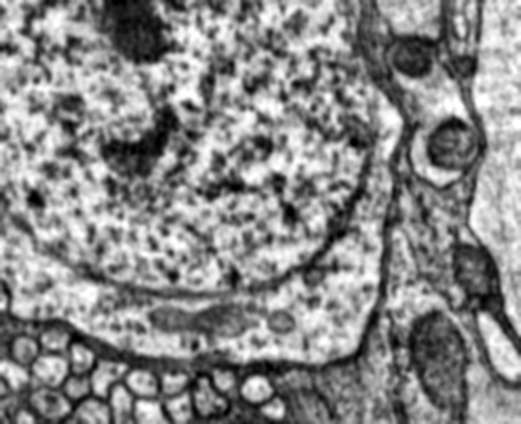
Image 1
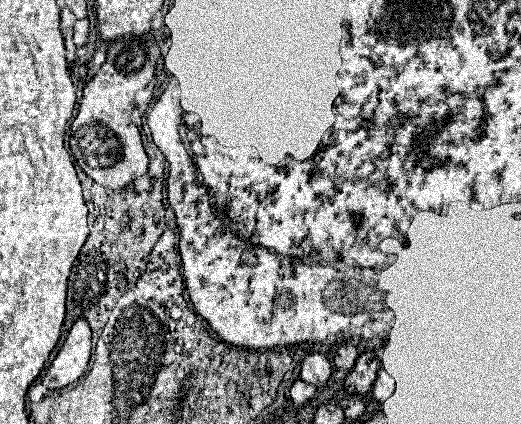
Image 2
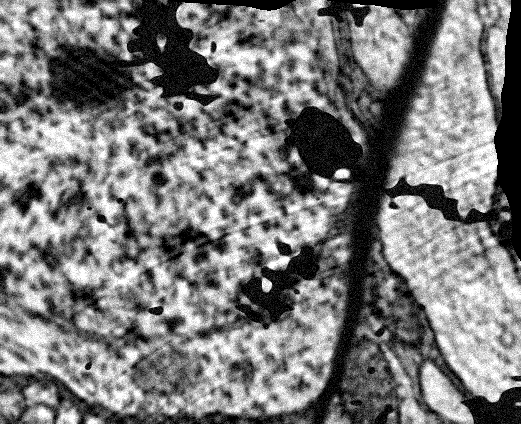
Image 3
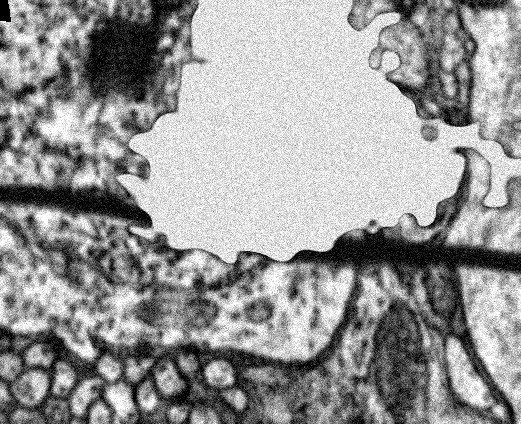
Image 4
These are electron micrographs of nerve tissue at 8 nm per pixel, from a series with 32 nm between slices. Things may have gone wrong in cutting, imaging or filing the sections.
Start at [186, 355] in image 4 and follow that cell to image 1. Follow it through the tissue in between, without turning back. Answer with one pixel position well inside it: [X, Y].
[224, 379]

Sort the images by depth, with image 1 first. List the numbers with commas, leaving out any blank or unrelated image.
1, 2, 4, 3

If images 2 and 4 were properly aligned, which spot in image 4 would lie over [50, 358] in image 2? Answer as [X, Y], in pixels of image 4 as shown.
[485, 373]

